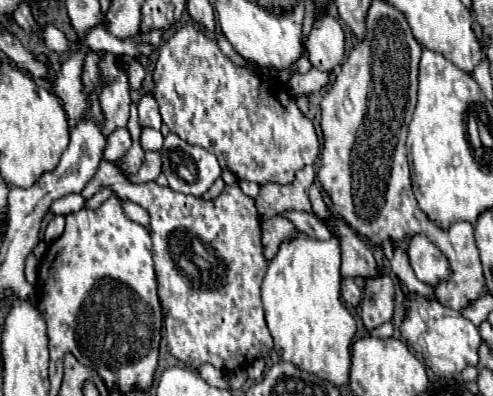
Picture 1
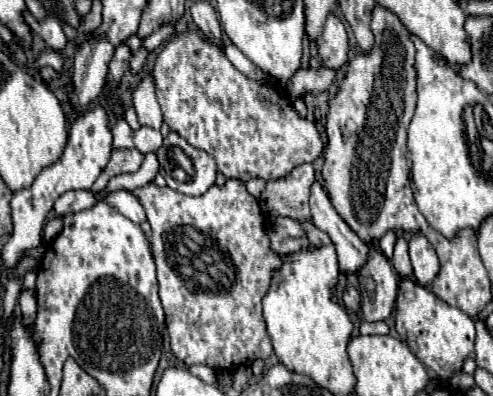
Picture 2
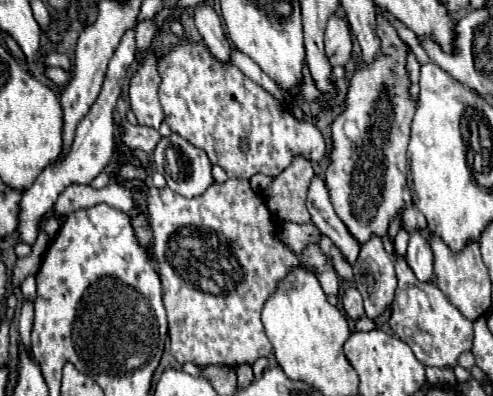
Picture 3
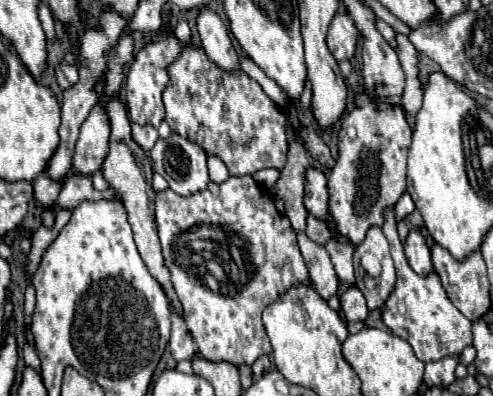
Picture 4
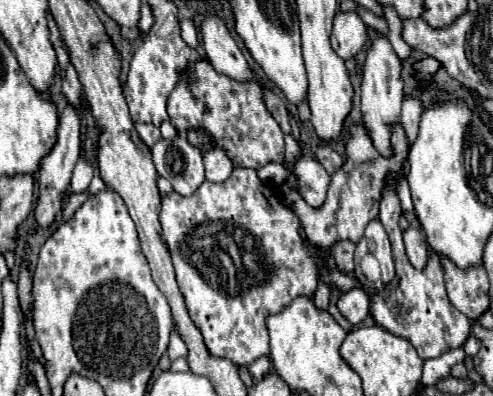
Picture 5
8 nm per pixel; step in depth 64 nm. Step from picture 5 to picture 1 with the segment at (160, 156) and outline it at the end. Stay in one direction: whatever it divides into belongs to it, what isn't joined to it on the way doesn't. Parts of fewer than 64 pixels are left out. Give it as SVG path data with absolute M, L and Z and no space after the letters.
M168 134L164 138L160 156L162 172L174 192L202 196L222 174L222 168L212 152L192 146L176 134Z

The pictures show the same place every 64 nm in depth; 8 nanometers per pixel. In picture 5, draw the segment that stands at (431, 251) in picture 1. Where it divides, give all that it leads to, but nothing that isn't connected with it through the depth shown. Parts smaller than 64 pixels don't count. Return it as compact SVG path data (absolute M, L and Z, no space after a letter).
M408 228L404 232L404 244L406 244L406 254L410 264L416 270L424 270L428 262L428 242L424 240L422 232L416 228Z

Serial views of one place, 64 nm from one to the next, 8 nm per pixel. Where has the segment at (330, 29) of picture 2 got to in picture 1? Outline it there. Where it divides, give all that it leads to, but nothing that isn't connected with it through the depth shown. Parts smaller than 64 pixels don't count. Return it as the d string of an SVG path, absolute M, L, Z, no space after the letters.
M328 14L318 18L304 40L304 48L316 70L332 72L344 60L344 32L340 22Z

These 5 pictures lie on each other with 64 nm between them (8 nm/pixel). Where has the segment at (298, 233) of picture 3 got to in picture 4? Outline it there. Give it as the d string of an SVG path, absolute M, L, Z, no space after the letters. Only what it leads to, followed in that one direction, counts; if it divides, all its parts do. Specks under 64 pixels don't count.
M309 214L306 222L306 236L308 236L312 242L326 244L326 242L332 238L332 232L328 230L325 222Z

